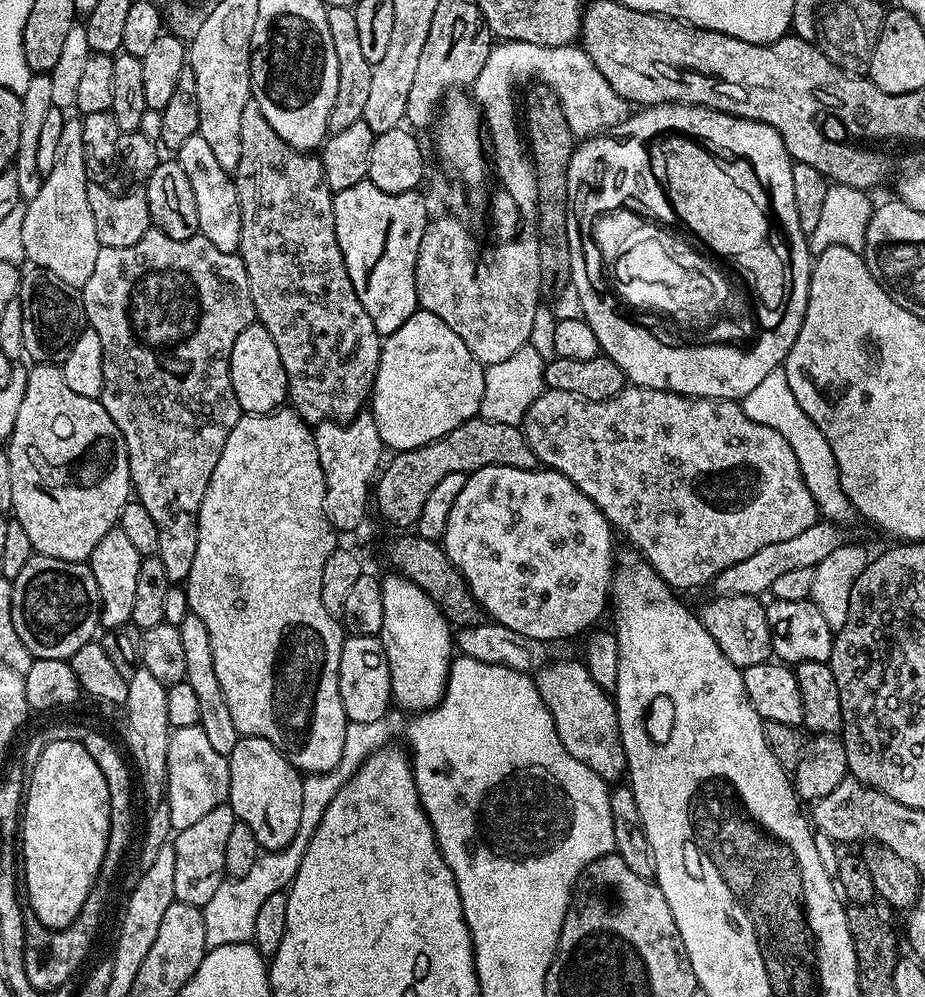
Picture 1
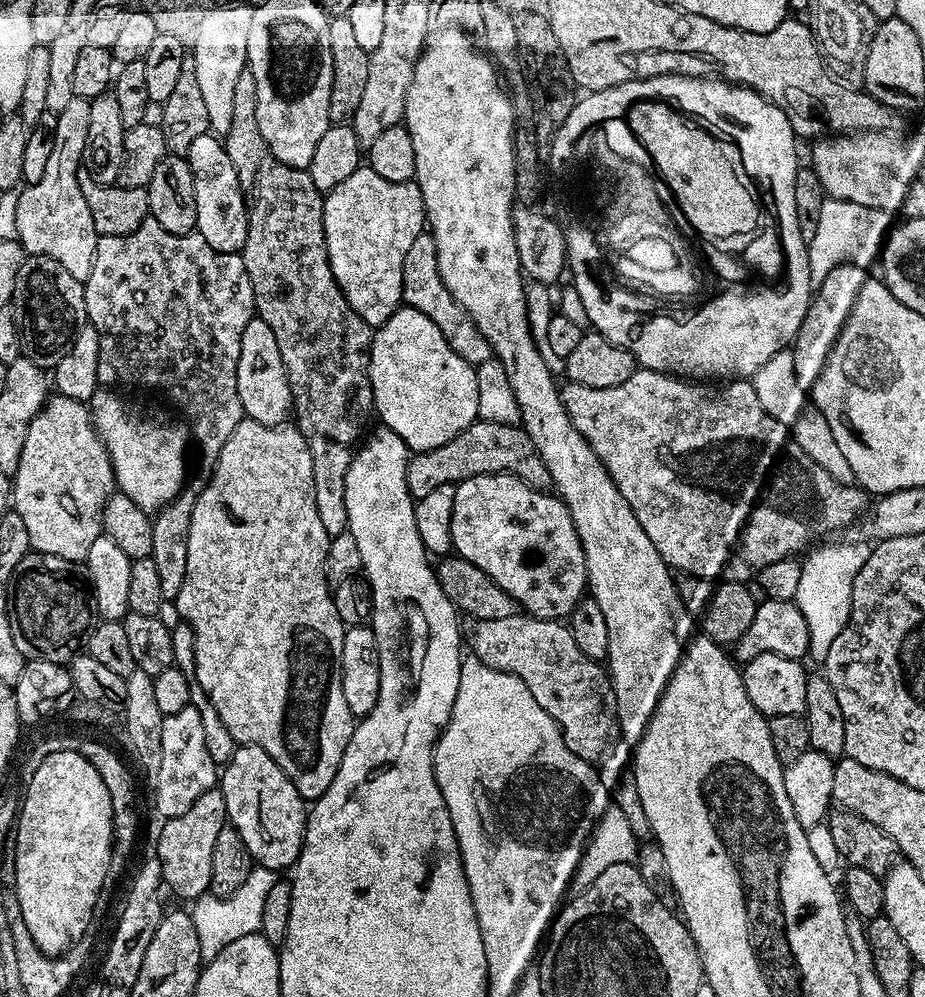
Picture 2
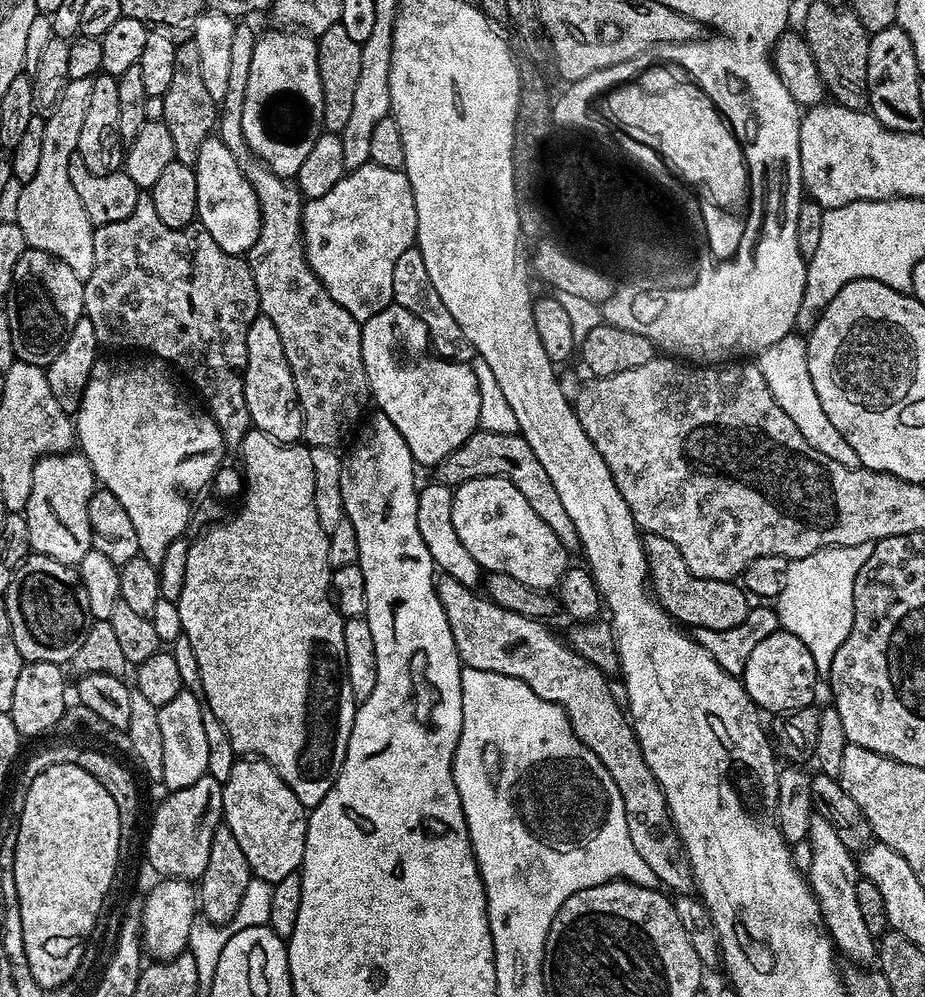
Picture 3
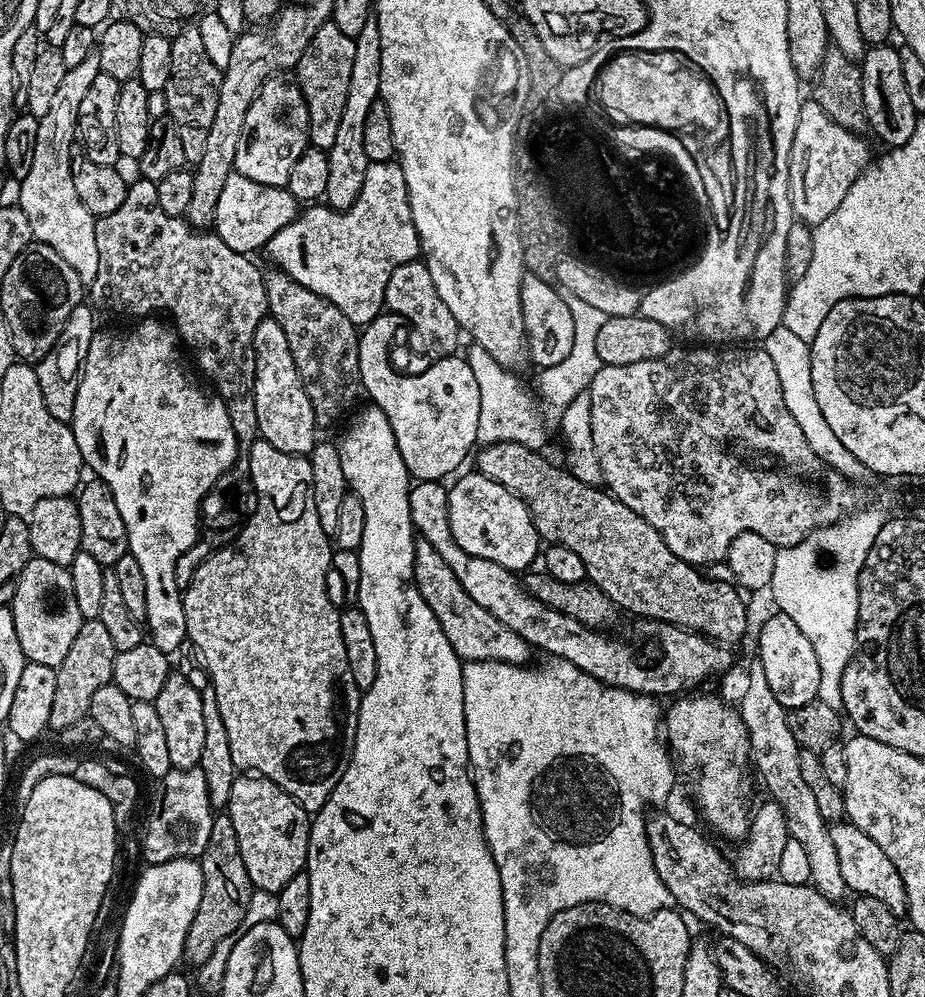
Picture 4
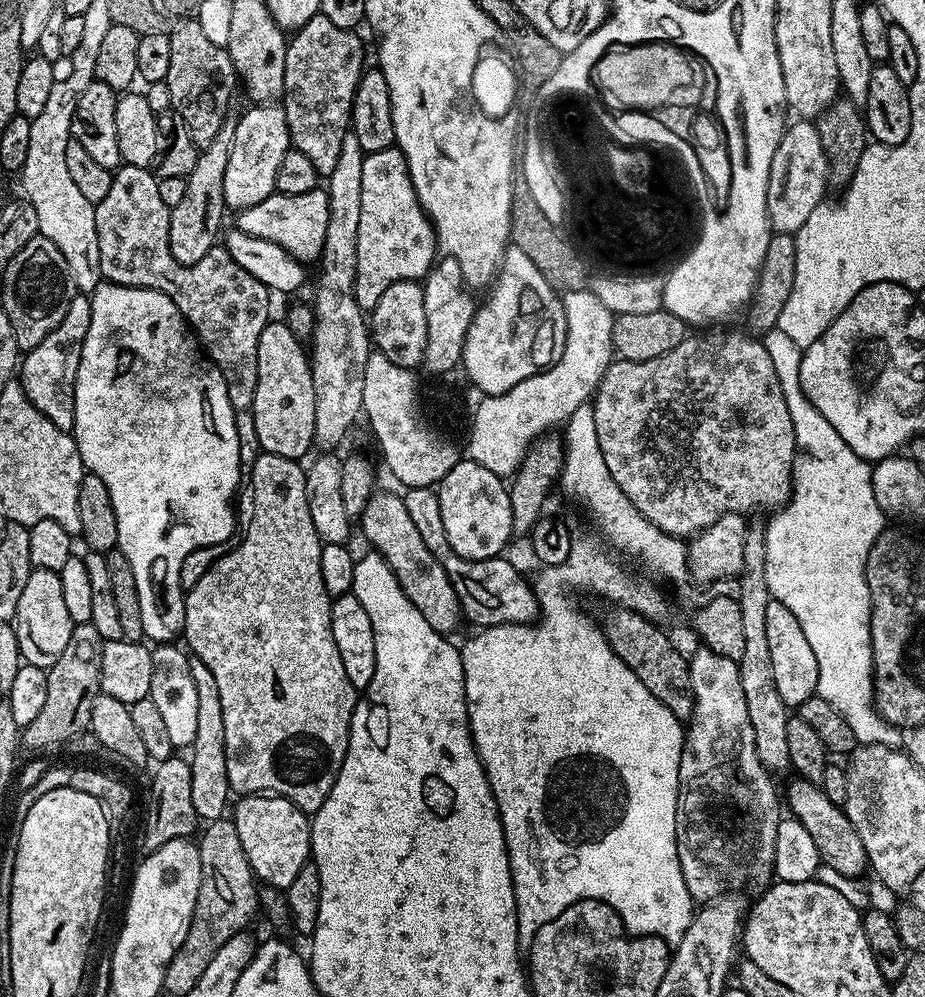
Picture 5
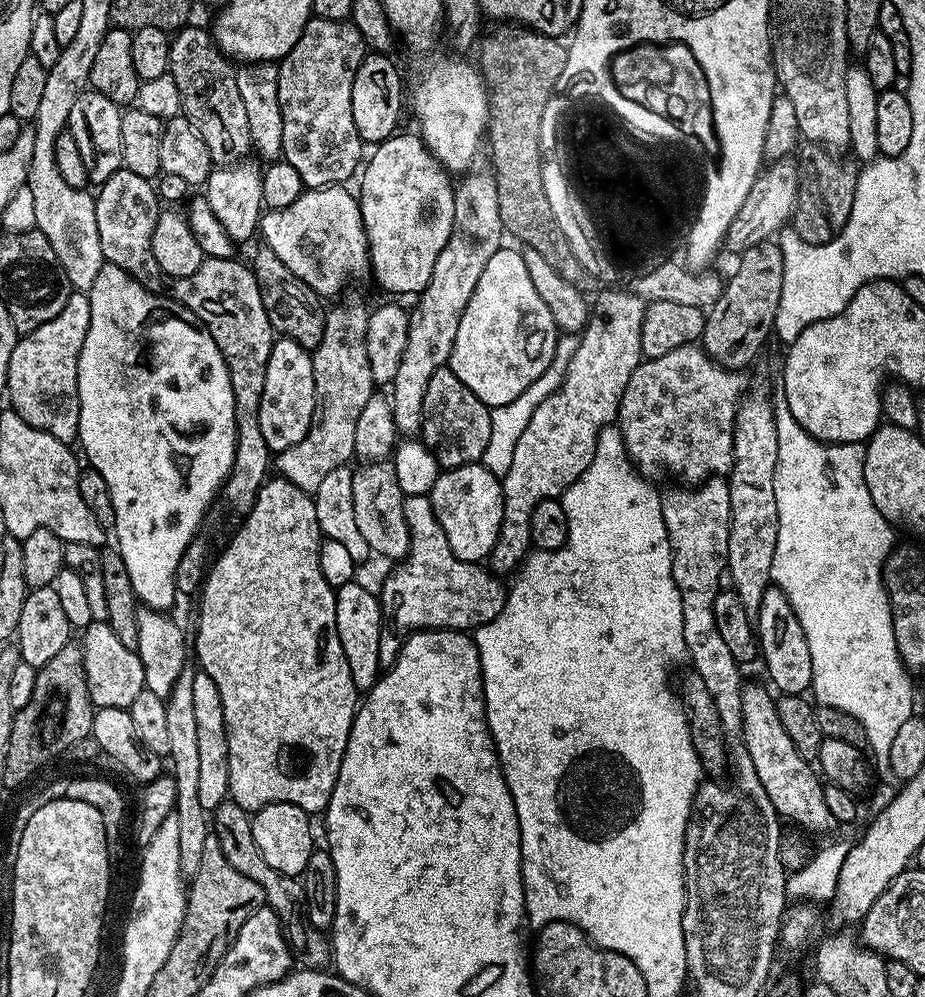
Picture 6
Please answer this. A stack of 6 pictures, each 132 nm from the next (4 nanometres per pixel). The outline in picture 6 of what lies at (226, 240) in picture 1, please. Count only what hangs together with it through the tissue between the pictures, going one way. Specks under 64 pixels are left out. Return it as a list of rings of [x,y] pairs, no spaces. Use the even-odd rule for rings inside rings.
[[[344,186],[307,189],[298,202],[265,211],[260,218],[258,232],[261,237],[264,235],[263,243],[274,250],[274,254],[278,254],[286,267],[317,297],[339,297],[348,280],[363,272],[365,275],[370,268],[360,201],[346,189]]]

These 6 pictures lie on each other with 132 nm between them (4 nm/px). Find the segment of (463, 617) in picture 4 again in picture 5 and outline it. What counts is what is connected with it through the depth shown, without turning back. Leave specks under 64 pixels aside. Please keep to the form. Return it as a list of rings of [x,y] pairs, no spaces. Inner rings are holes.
[[[373,491],[368,501],[364,503],[364,512],[358,517],[358,528],[364,531],[364,536],[369,540],[371,547],[384,557],[384,561],[390,566],[394,578],[402,586],[406,598],[422,610],[422,618],[434,626],[434,630],[445,634],[452,634],[459,624],[462,624],[460,603],[456,597],[454,586],[446,574],[446,570],[438,562],[438,558],[422,542],[422,534],[414,526],[410,519],[410,513],[406,511],[403,495],[396,492]]]

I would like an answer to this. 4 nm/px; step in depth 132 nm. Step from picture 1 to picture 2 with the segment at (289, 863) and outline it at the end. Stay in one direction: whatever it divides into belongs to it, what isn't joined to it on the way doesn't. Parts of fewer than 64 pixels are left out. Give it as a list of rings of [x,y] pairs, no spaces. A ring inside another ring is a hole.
[[[254,866],[250,874],[246,874],[246,882],[242,882],[242,886],[238,886],[238,890],[234,890],[232,896],[205,894],[191,901],[190,915],[194,922],[194,930],[198,930],[201,961],[210,961],[230,942],[244,940],[246,934],[259,932],[266,898],[277,879],[277,873],[273,869]]]

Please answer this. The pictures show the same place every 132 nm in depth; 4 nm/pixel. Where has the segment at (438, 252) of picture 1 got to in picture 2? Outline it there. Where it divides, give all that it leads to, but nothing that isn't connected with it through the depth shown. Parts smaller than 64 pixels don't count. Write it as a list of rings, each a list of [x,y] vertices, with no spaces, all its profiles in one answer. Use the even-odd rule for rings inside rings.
[[[425,230],[414,238],[414,243],[410,245],[410,250],[406,254],[406,262],[402,262],[402,294],[404,295],[403,303],[407,307],[418,310],[442,330],[442,338],[462,358],[470,365],[478,365],[487,360],[493,359],[492,348],[486,342],[486,338],[474,326],[474,322],[462,310],[462,306],[446,290],[442,278],[438,274],[438,258],[436,257],[436,243],[432,237],[431,231]]]

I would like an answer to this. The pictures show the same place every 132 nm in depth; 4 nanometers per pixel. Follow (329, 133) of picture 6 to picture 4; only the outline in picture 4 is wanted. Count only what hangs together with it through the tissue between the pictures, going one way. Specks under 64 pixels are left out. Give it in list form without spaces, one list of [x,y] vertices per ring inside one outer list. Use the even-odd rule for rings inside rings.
[[[326,23],[314,34],[314,38],[310,38],[310,46],[306,46],[306,50],[302,54],[302,58],[296,63],[294,69],[294,79],[298,87],[302,90],[302,98],[306,98],[306,110],[308,111],[308,143],[313,148],[322,148],[327,150],[330,146],[334,146],[334,137],[338,135],[338,122],[342,122],[342,110],[346,110],[346,94],[350,94],[350,73],[354,67],[354,46],[355,39],[346,34],[342,34],[342,30],[338,30],[338,26],[334,23]]]

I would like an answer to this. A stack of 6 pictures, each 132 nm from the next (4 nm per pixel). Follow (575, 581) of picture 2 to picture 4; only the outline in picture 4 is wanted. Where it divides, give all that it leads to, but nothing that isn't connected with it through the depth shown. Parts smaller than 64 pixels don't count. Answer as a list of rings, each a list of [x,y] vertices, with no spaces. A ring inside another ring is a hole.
[[[469,470],[465,476],[457,475],[448,488],[448,521],[450,531],[457,546],[466,550],[466,554],[486,558],[490,562],[498,562],[498,566],[509,568],[511,572],[520,574],[531,569],[537,563],[542,552],[542,541],[534,530],[534,522],[530,518],[524,501],[518,499],[506,486],[486,478],[481,472]]]

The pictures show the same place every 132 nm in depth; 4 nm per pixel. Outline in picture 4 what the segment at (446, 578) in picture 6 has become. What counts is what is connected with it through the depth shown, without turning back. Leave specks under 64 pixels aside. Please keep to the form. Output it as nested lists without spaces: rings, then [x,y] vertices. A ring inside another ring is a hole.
[[[421,480],[413,483],[408,489],[408,497],[412,526],[419,539],[430,542],[430,546],[434,546],[434,550],[446,558],[446,566],[454,570],[462,590],[466,590],[466,594],[470,594],[478,606],[490,610],[490,614],[494,614],[502,626],[510,626],[510,630],[514,630],[514,634],[521,636],[533,649],[540,651],[541,648],[548,652],[544,654],[549,657],[574,662],[578,670],[611,688],[625,688],[628,692],[651,694],[656,698],[672,698],[685,690],[695,689],[692,688],[695,684],[702,683],[707,676],[719,677],[734,663],[731,647],[718,644],[708,636],[679,628],[676,624],[637,619],[631,640],[628,636],[608,636],[612,634],[598,628],[587,628],[582,626],[582,622],[574,622],[574,618],[566,618],[566,614],[558,614],[558,610],[550,610],[550,606],[542,606],[538,598],[524,591],[517,573],[498,566],[498,562],[466,554],[466,550],[456,545],[448,521],[448,488],[441,481]]]

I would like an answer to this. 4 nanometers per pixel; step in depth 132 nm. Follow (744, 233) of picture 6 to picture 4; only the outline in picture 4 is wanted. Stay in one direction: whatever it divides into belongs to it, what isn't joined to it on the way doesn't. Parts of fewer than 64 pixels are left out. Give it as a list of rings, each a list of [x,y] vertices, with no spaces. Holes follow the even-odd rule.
[[[808,98],[801,103],[794,142],[790,146],[788,171],[792,215],[799,223],[815,226],[826,222],[826,218],[838,210],[842,198],[846,198],[846,190],[854,186],[861,172],[869,167],[873,159],[864,138],[834,122],[834,118],[830,118],[830,114],[826,114],[826,110],[822,110],[816,100]]]

